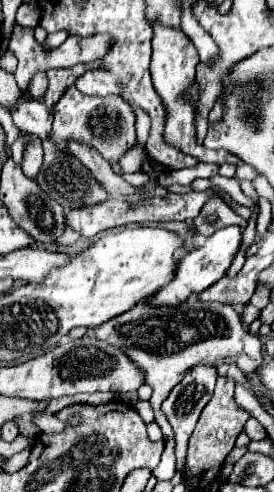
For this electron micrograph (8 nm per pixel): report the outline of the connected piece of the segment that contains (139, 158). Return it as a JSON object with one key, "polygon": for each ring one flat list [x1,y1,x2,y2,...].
{"polygon":[[134,143,122,157,120,157,120,167,124,173,134,173,142,167,144,161,144,147,140,143]]}

